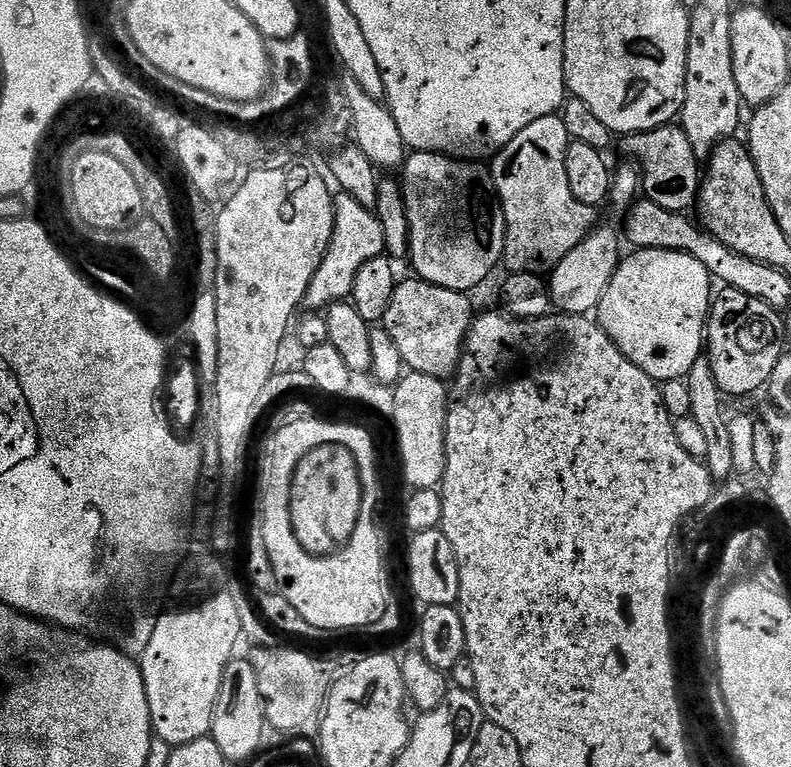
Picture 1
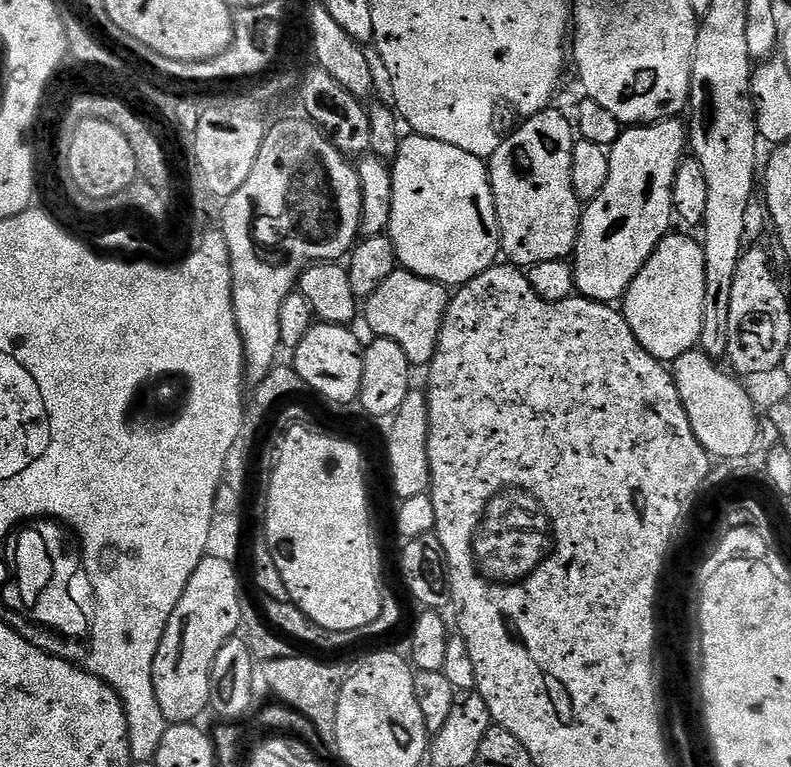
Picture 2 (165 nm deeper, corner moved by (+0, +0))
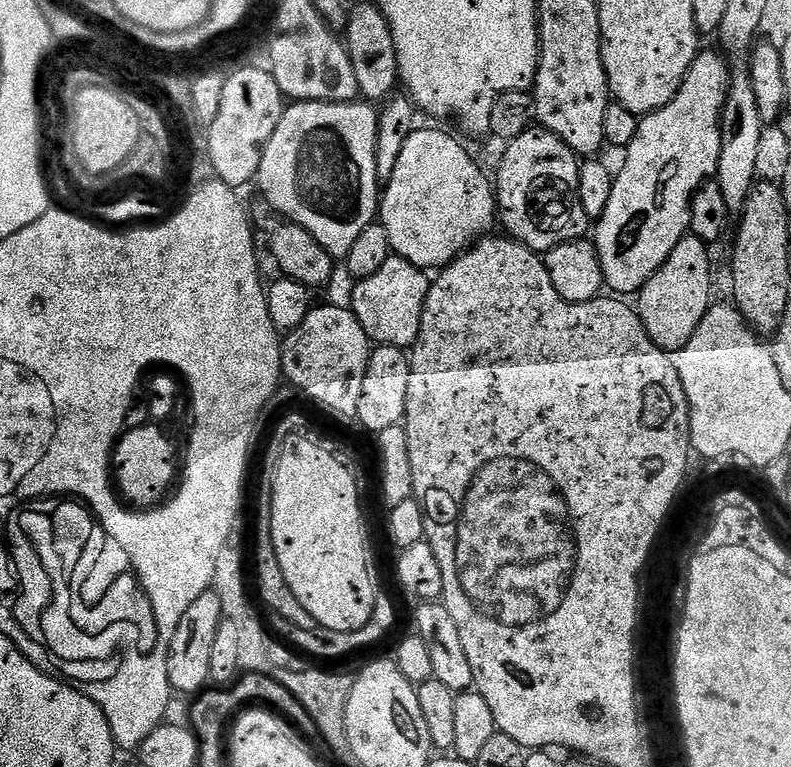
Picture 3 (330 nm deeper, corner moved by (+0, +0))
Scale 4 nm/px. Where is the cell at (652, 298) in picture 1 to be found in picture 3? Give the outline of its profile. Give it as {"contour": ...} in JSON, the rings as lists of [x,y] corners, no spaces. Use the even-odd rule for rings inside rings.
{"contour":[[[685,236],[678,246],[674,246],[674,254],[666,258],[663,266],[644,283],[638,293],[638,311],[644,329],[654,343],[669,354],[675,354],[679,348],[686,346],[686,342],[690,342],[694,330],[698,330],[698,322],[702,322],[713,303],[712,260],[708,252],[709,245],[697,236]]]}

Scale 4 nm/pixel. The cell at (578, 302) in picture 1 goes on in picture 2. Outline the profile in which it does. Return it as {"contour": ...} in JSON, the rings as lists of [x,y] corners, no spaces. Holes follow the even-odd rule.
{"contour":[[[679,119],[661,120],[659,124],[628,126],[623,129],[609,151],[610,178],[598,194],[598,198],[587,201],[580,217],[580,233],[576,236],[574,249],[574,288],[585,300],[598,300],[601,304],[611,305],[619,301],[632,279],[644,268],[654,254],[654,250],[669,235],[668,228],[674,221],[672,187],[676,172],[686,156],[686,141],[690,132],[680,125]]]}

